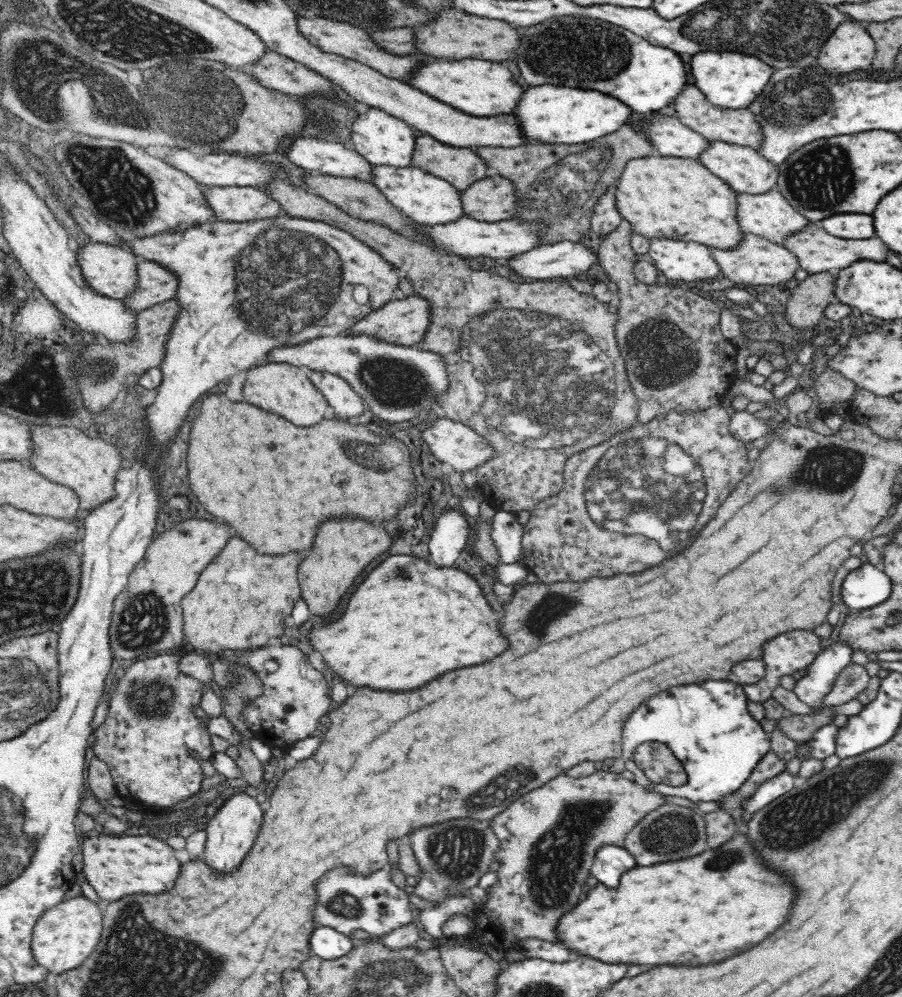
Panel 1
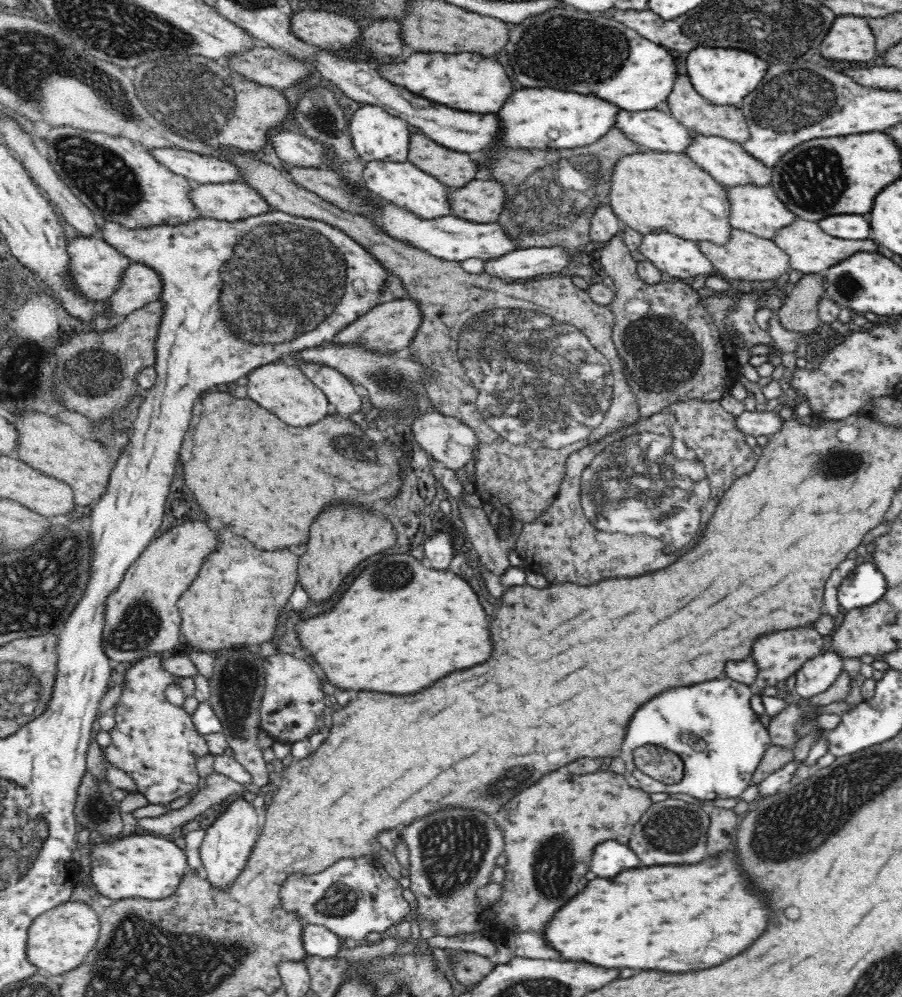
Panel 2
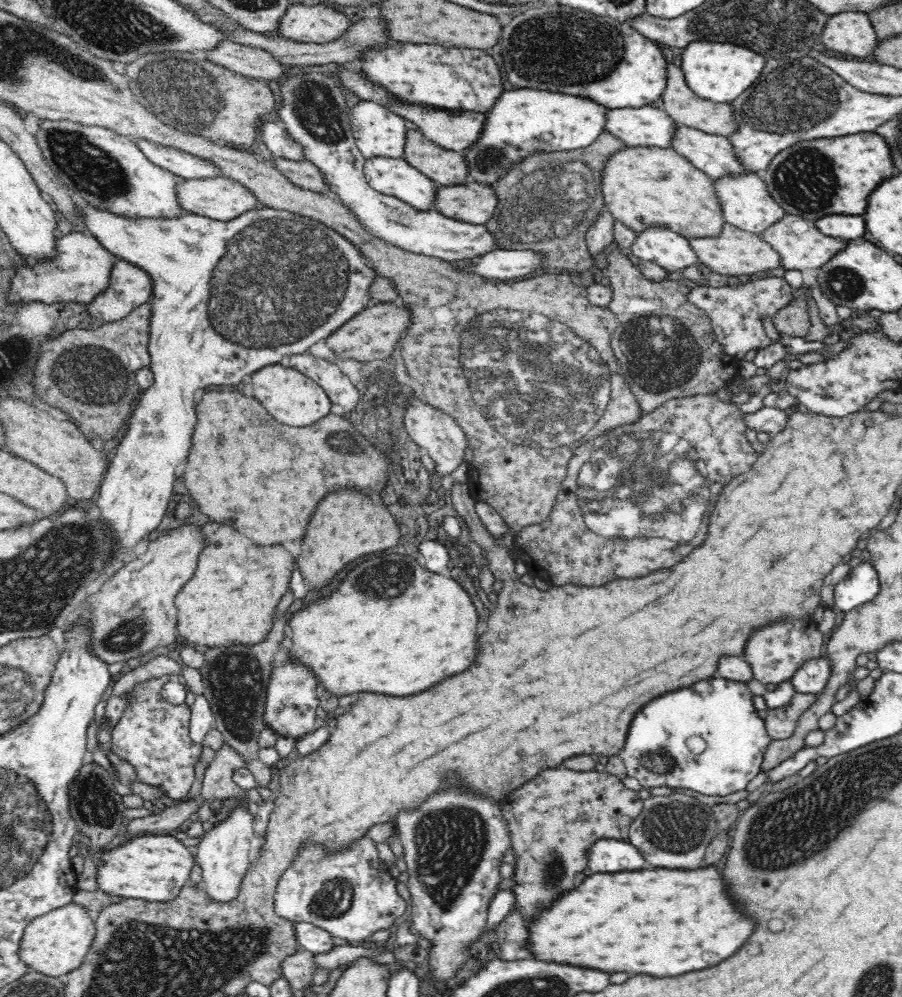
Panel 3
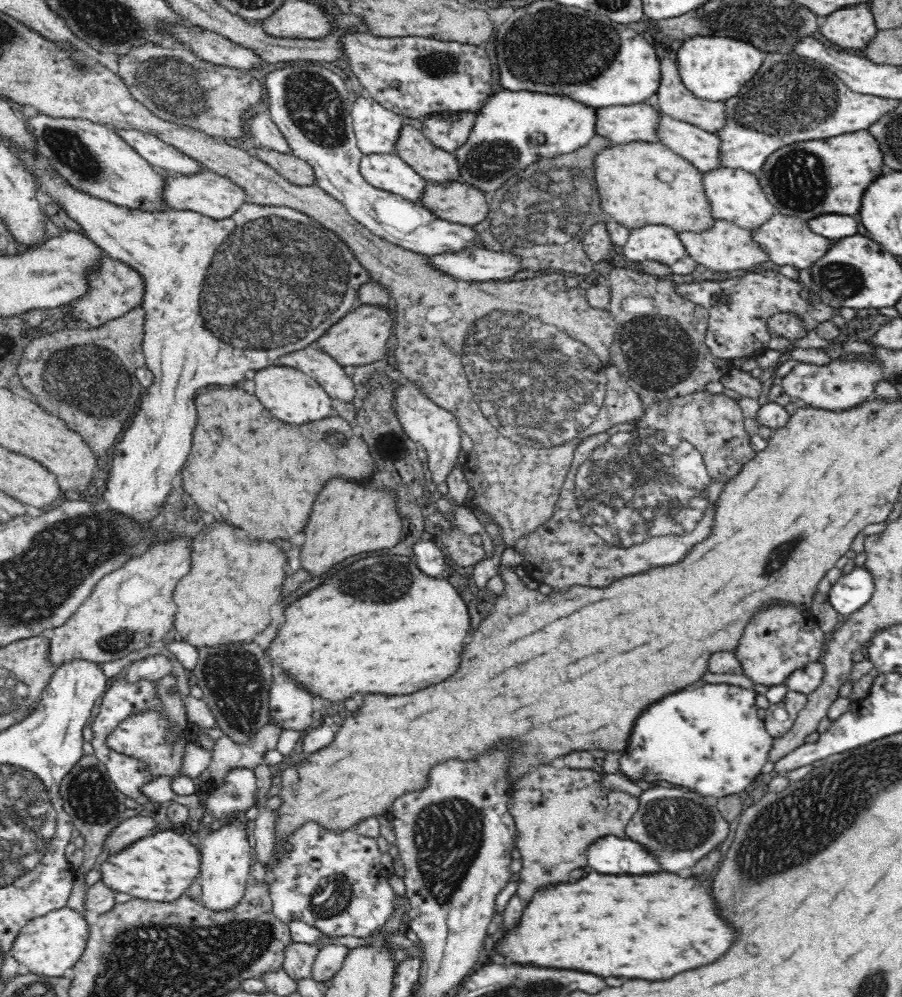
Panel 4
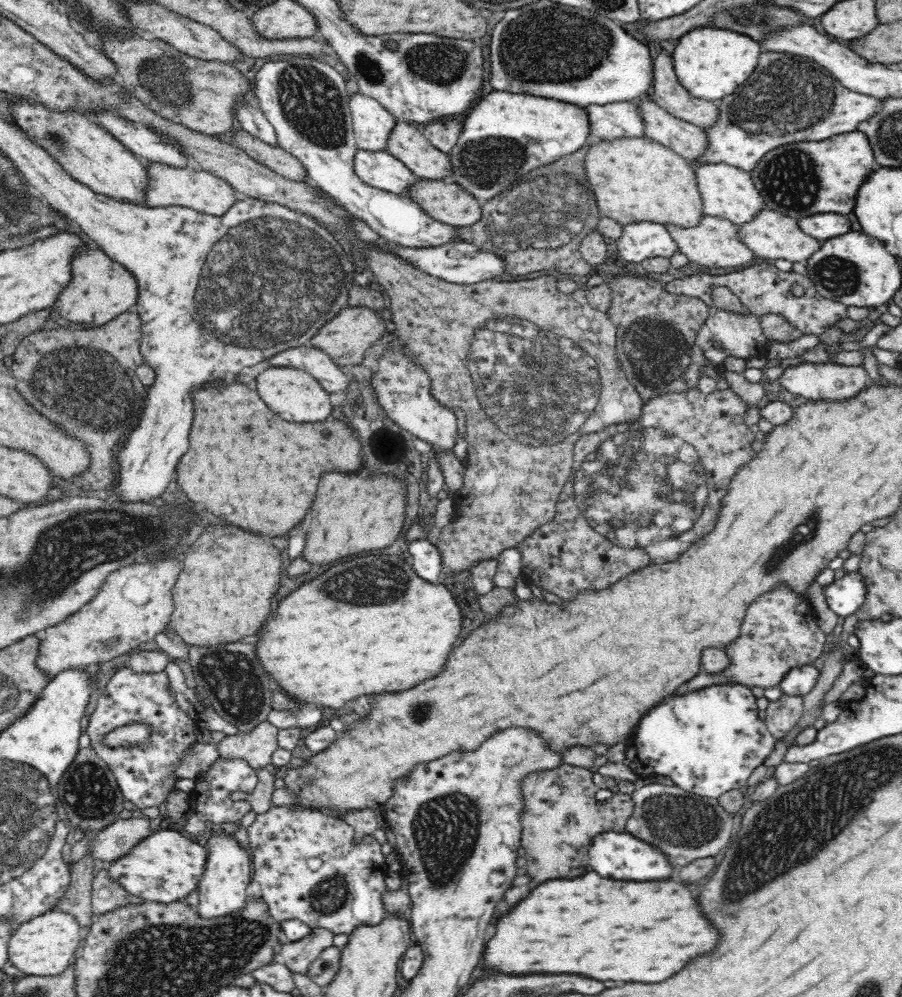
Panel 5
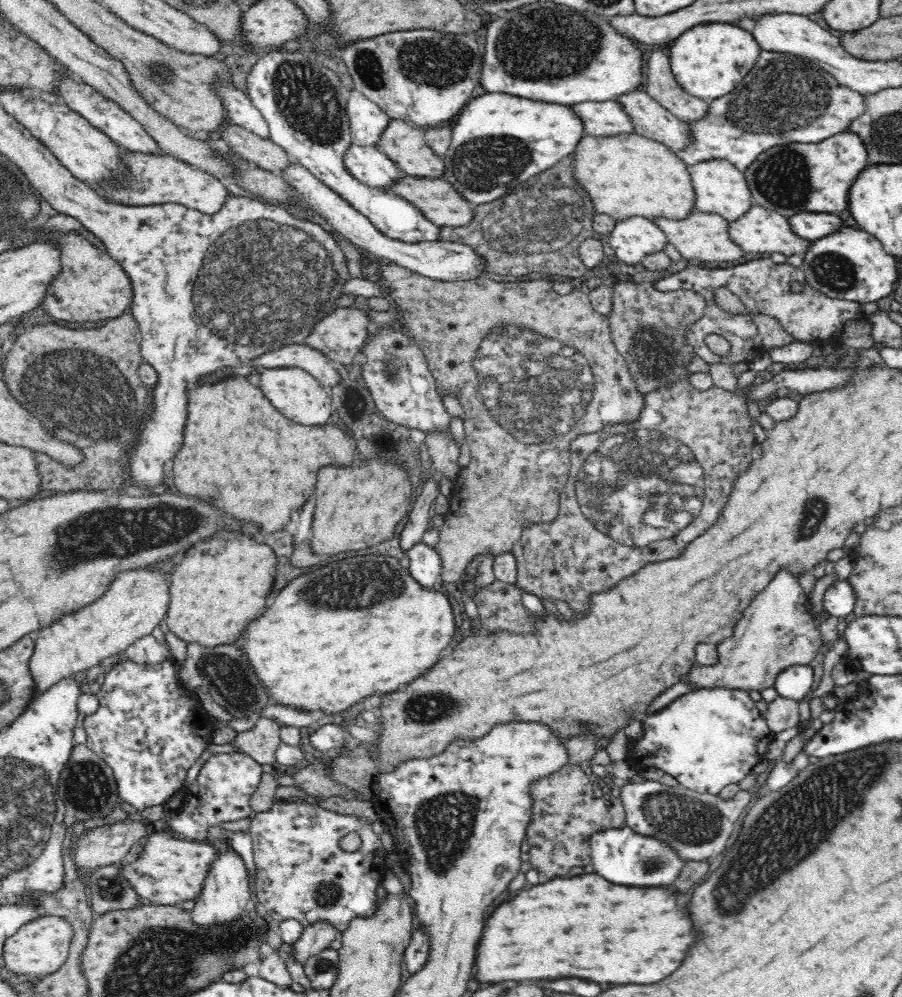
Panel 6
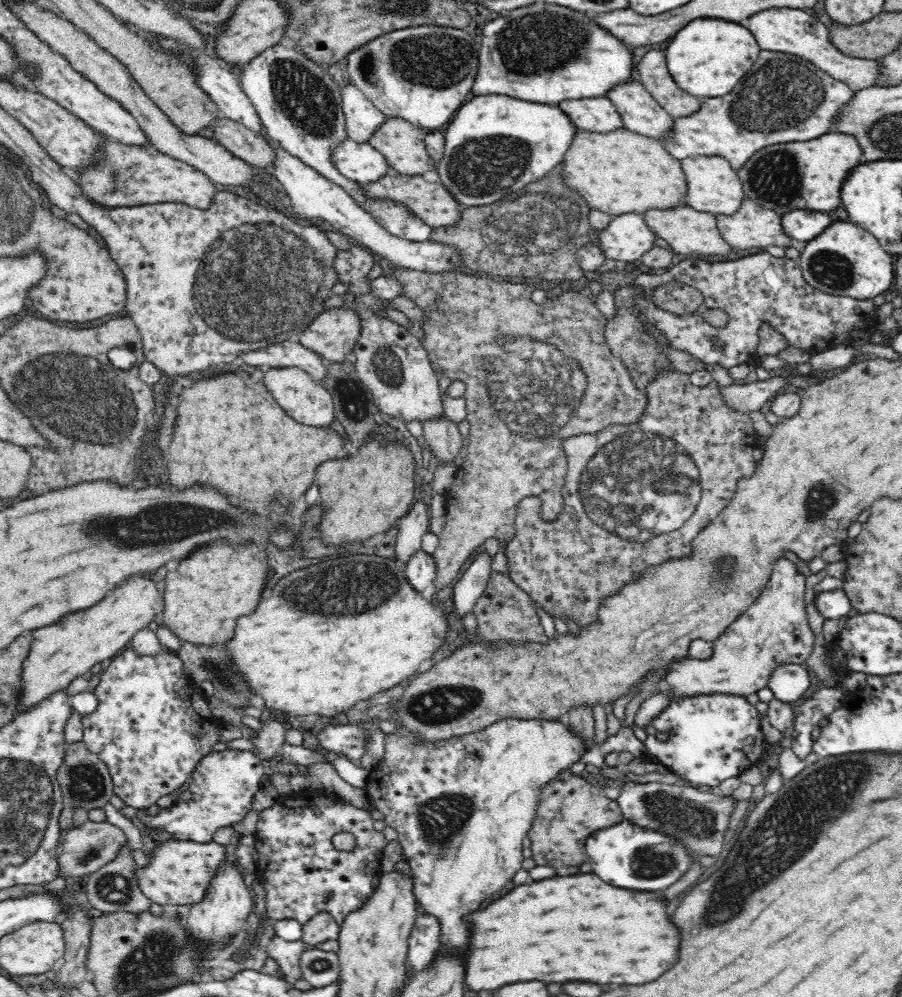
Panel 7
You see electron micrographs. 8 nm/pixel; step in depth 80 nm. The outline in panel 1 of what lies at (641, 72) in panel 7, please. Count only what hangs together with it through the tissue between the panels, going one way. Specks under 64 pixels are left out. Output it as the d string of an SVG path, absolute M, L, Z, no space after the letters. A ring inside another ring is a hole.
M686 86L680 98L671 109L680 122L683 122L688 128L695 130L710 142L724 142L734 146L749 147L760 152L764 146L763 126L756 119L756 115L744 108L740 110L721 109L720 106L712 105L708 98L696 86Z

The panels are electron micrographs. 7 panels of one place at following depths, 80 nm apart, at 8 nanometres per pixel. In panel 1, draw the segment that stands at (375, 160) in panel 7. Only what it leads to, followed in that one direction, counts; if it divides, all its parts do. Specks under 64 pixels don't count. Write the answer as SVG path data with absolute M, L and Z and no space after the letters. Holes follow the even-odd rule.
M388 165L374 166L373 173L373 184L388 197L396 209L420 225L447 225L466 217L461 199L462 192L443 178L438 178L414 165L399 169Z

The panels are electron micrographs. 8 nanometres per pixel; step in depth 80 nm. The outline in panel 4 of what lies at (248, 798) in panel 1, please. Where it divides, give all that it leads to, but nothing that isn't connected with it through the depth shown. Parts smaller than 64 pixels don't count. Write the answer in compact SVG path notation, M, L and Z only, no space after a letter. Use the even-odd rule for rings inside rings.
M243 815L216 831L211 831L198 845L200 853L201 902L210 910L226 910L236 906L244 896L246 884L251 880L250 858L254 848L252 824Z

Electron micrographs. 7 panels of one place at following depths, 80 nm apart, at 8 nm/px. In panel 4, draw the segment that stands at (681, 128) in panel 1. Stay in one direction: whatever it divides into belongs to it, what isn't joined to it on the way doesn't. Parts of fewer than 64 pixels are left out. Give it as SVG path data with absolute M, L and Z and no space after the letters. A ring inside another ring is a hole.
M644 104L596 109L596 132L615 145L630 142L662 144L658 127L662 113Z

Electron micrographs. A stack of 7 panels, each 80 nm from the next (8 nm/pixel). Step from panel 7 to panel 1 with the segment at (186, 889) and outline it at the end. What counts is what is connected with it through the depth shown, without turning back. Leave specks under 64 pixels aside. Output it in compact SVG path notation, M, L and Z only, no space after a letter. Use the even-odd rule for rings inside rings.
M87 835L80 839L82 852L82 873L94 888L97 895L104 900L116 901L128 894L158 894L172 888L180 862L174 858L174 849L166 841L149 835Z

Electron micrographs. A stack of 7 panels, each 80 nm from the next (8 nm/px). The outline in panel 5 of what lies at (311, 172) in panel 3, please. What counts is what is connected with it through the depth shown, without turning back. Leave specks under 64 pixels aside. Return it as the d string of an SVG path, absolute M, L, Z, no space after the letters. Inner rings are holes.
M238 129L234 135L234 146L240 147L250 158L265 164L270 170L294 182L308 182L307 170L298 158L282 147L269 146L253 138L247 130Z

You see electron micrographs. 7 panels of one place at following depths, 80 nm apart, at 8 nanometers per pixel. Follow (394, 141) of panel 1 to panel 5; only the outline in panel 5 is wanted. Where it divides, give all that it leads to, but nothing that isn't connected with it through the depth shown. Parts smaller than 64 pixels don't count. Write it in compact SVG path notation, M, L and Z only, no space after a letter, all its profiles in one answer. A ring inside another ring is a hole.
M362 93L352 96L349 105L357 147L372 152L386 151L399 120L375 99Z

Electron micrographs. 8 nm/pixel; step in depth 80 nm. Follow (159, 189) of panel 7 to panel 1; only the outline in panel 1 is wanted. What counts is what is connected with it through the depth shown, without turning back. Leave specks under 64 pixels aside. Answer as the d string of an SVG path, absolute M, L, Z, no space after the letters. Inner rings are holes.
M253 186L204 187L203 193L219 221L248 222L286 215L266 190Z

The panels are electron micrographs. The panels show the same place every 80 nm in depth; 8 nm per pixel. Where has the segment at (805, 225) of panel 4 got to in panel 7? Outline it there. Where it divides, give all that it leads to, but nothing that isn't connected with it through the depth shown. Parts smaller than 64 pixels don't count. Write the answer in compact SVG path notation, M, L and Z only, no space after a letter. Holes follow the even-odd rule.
M752 199L743 200L738 214L718 216L717 225L724 240L740 250L766 250L769 246L786 250L792 246L793 238L784 232L781 216Z

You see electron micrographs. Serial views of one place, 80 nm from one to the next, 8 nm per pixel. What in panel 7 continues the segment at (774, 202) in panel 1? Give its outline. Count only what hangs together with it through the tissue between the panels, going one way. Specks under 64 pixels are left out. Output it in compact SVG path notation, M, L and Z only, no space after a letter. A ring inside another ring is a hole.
M719 156L696 157L681 160L688 183L687 206L693 210L716 216L734 216L740 212L746 199L743 184L737 170L725 158Z

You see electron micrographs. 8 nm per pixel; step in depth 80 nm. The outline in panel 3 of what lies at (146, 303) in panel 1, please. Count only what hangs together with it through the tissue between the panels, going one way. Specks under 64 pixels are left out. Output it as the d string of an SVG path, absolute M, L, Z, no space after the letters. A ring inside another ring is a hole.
M120 259L113 266L109 287L106 292L88 303L88 310L95 321L103 320L105 323L116 322L128 316L135 308L150 302L153 295L153 282L151 276L139 266Z

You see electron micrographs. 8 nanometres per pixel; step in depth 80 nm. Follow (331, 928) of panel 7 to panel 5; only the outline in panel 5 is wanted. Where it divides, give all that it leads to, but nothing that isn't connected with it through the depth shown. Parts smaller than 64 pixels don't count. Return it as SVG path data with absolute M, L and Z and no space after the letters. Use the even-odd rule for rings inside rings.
M315 928L308 936L296 942L278 946L278 961L290 970L290 974L300 973L307 976L309 966L316 960L325 948L334 946L332 938L335 934L324 929Z

